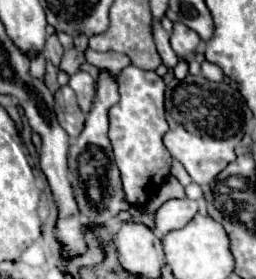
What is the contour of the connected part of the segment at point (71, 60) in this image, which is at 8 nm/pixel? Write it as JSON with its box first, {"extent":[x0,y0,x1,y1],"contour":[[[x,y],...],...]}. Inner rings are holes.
{"extent":[60,36,88,76],"contour":[[[78,36],[74,40],[74,46],[64,52],[64,58],[60,62],[60,70],[68,72],[70,76],[76,74],[80,70],[80,66],[86,62],[86,58],[84,58],[86,48],[88,48],[88,38],[86,36]]]}

